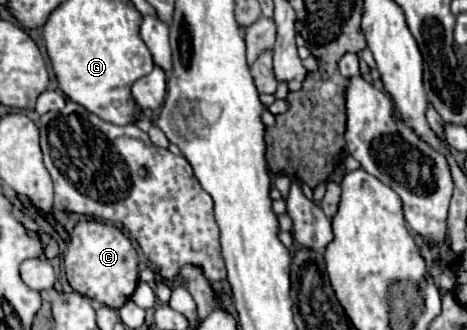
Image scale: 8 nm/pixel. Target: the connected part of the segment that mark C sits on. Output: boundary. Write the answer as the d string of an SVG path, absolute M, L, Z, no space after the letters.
M80 219L74 225L64 253L64 267L74 291L112 309L122 307L138 285L138 253L134 243L118 227L96 219Z

